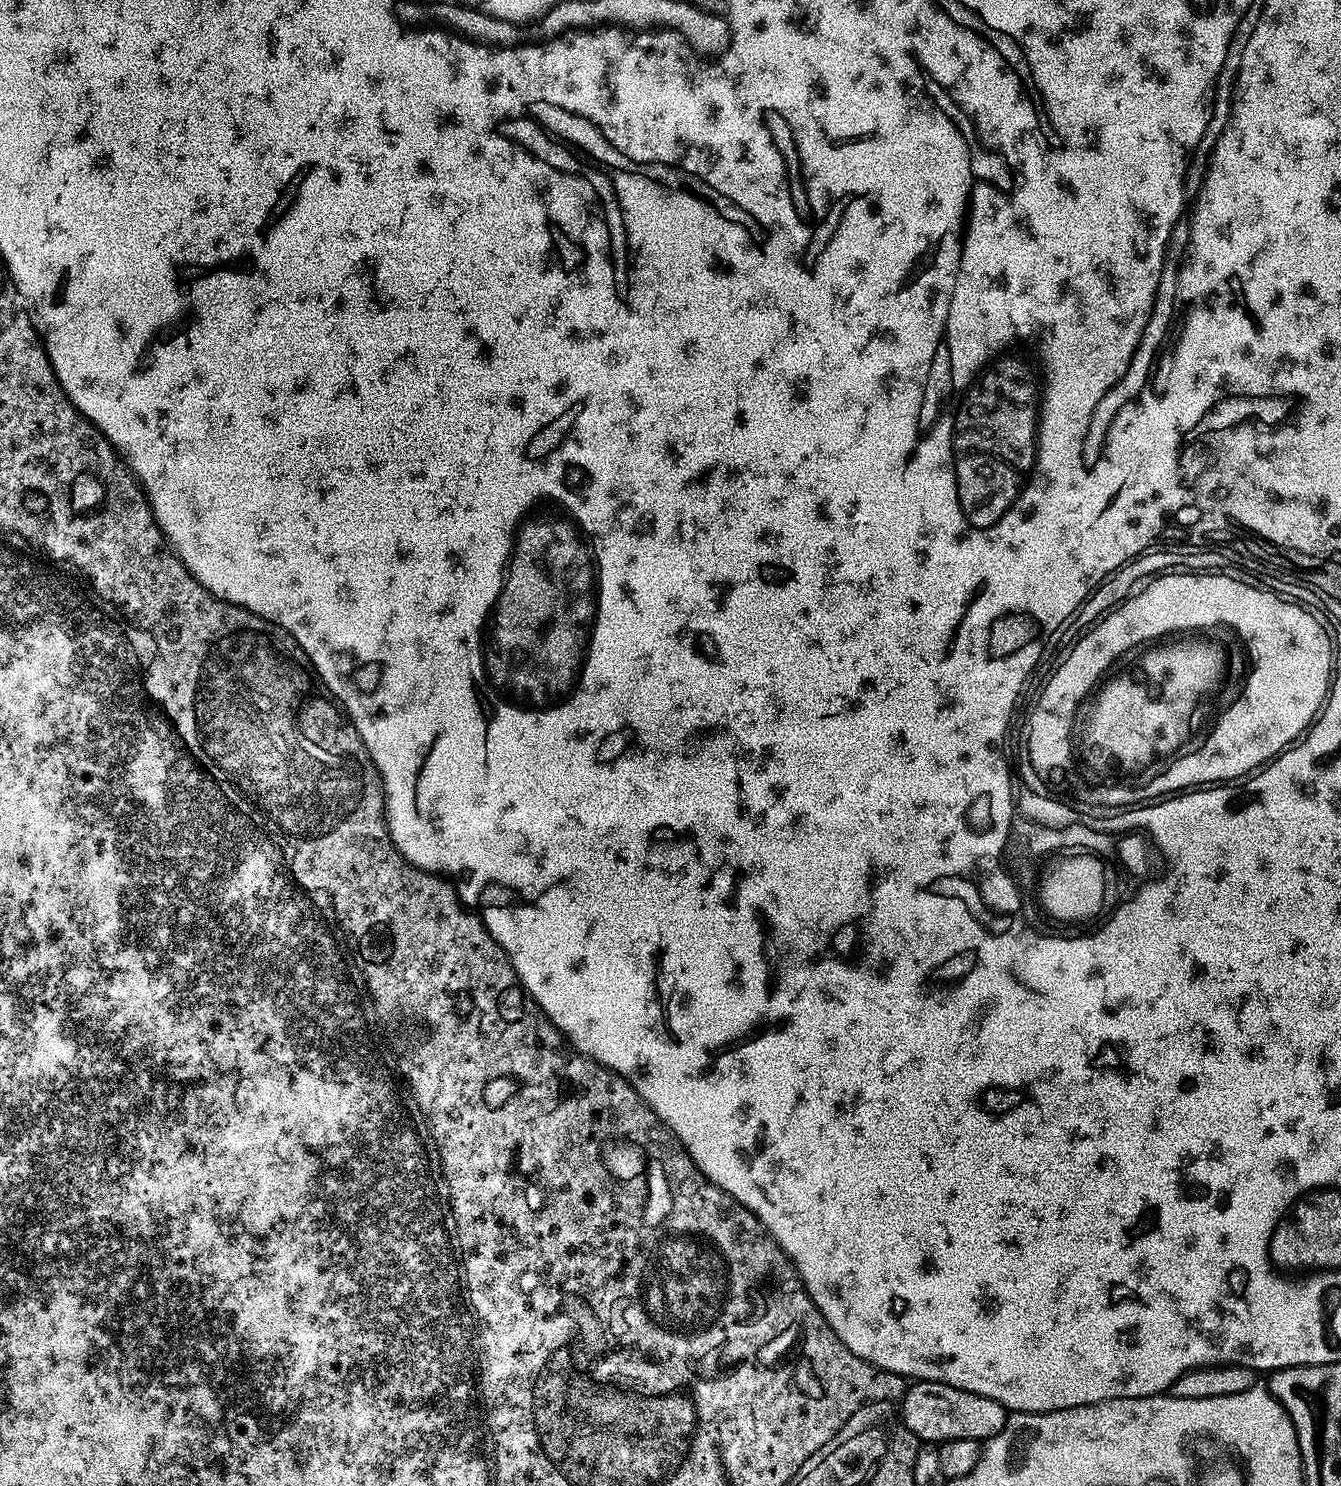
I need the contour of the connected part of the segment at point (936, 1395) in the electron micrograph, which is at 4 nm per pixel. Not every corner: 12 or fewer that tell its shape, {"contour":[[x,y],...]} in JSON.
{"contour":[[907,1385],[905,1426],[920,1442],[987,1442],[1010,1413],[970,1390]]}

